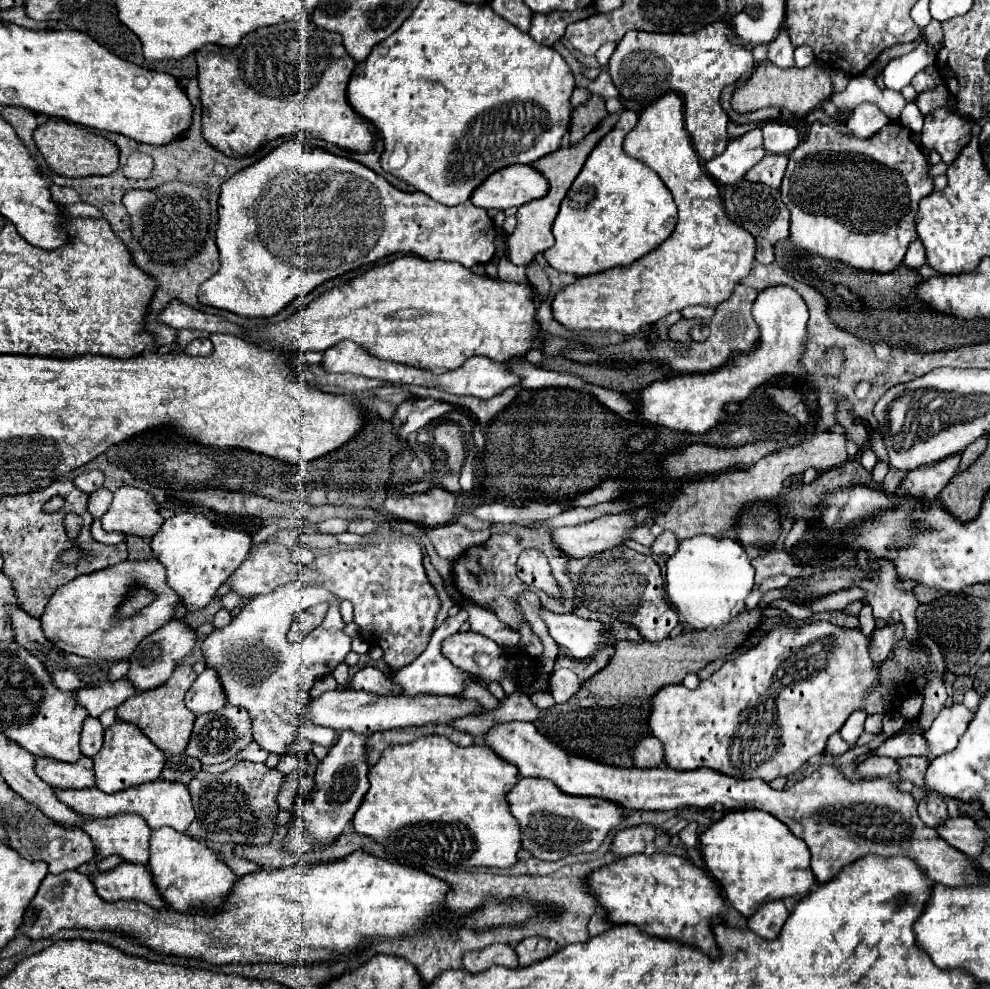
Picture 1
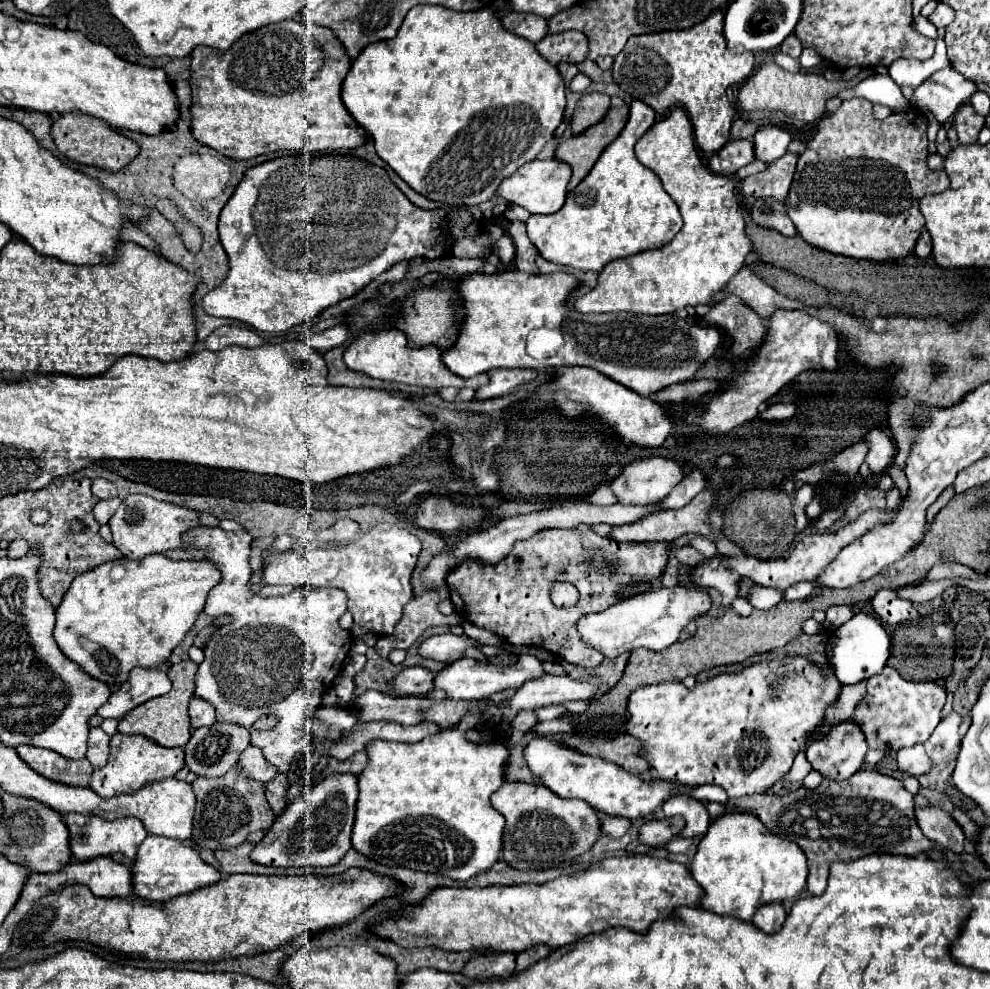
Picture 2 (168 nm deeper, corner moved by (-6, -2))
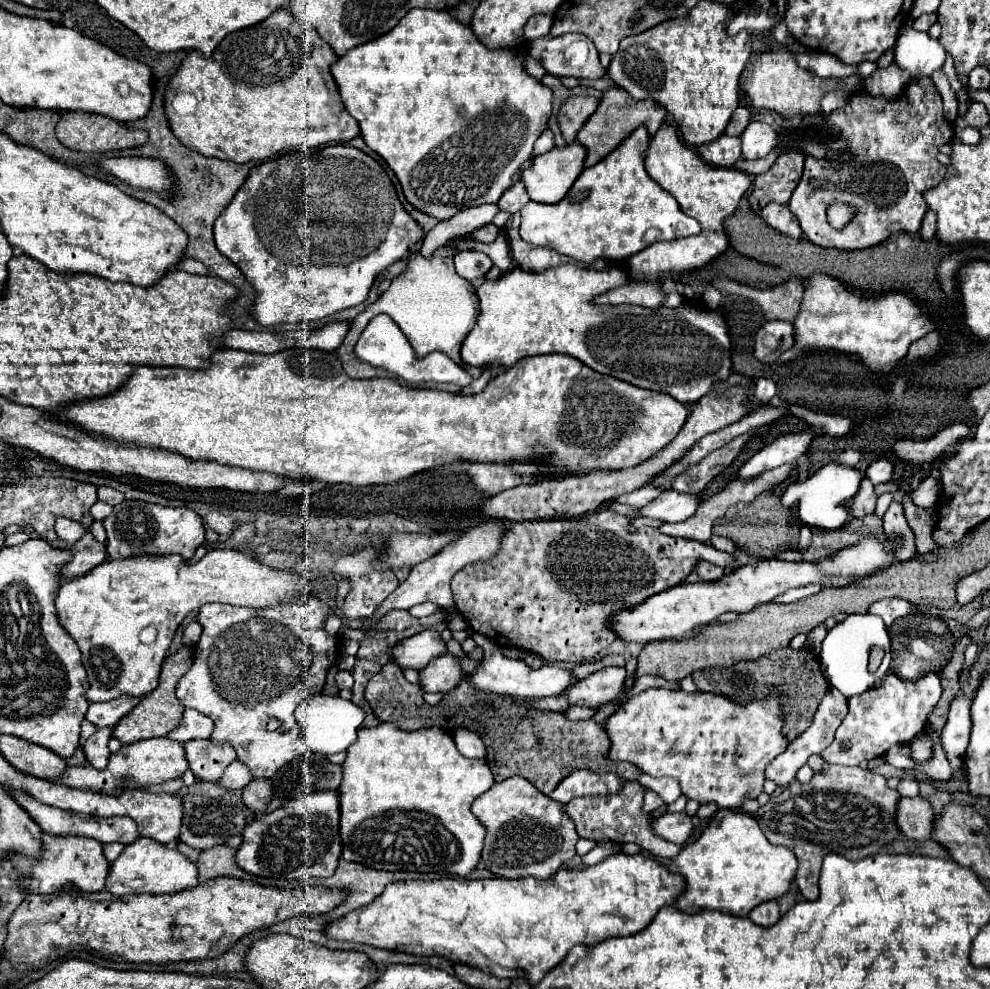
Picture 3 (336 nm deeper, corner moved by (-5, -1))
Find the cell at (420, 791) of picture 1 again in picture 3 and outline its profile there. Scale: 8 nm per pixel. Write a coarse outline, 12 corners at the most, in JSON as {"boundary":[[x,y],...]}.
{"boundary":[[361,727],[341,857],[465,877],[495,779],[439,727]]}

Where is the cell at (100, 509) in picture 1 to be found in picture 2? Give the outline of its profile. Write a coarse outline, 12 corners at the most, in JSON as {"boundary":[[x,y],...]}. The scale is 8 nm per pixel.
{"boundary":[[120,498],[100,500],[94,506],[94,516],[100,524],[108,524]]}

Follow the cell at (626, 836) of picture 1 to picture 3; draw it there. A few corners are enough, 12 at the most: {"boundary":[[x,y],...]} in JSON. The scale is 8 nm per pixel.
{"boundary":[[665,813],[653,823],[659,837],[685,845],[695,833],[685,813]]}

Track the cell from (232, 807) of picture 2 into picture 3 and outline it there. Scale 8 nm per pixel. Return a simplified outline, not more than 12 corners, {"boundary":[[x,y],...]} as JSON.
{"boundary":[[195,781],[179,841],[203,851],[253,821],[241,791]]}

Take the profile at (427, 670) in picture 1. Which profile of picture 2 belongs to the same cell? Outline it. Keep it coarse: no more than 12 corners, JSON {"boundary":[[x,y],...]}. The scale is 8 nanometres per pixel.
{"boundary":[[534,656],[516,666],[458,660],[434,676],[454,700],[482,700],[544,674]]}

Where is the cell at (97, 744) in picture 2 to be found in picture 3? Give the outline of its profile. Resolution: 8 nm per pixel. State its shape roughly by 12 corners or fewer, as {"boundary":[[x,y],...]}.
{"boundary":[[111,729],[95,731],[83,743],[91,767],[105,769]]}

